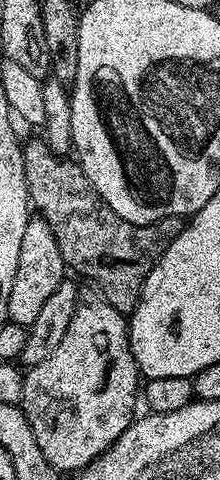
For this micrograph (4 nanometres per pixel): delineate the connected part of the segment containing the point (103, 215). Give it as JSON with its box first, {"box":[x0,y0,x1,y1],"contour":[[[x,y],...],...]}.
{"box":[22,137,185,313],"contour":[[[36,137],[22,144],[23,149],[23,168],[25,169],[25,181],[27,182],[27,193],[30,202],[35,207],[38,214],[53,229],[53,237],[57,237],[57,249],[61,249],[61,257],[68,268],[71,267],[79,275],[84,275],[93,286],[96,287],[98,294],[113,309],[130,313],[134,311],[139,294],[143,288],[143,282],[148,273],[153,269],[155,260],[162,255],[164,249],[181,233],[185,225],[184,220],[177,215],[170,215],[156,223],[149,225],[137,225],[117,217],[109,205],[87,182],[85,173],[79,167],[74,158],[57,155],[49,149],[49,145],[42,138]]]}

